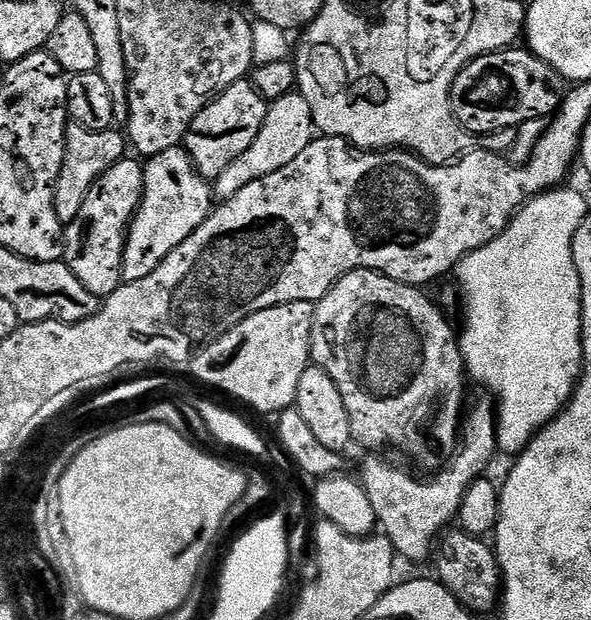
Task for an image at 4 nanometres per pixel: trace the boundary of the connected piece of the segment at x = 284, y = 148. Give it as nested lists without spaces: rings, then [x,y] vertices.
[[[300,92],[268,103],[265,119],[259,128],[259,136],[251,140],[251,148],[247,148],[243,156],[231,160],[231,164],[227,164],[224,172],[215,179],[216,197],[224,200],[235,196],[235,192],[247,188],[247,184],[263,176],[271,176],[271,172],[279,168],[287,168],[287,164],[291,164],[291,160],[295,160],[295,156],[299,156],[299,152],[303,152],[303,148],[307,148],[307,144],[311,144],[314,137],[315,127],[311,108],[307,108],[307,100]]]

